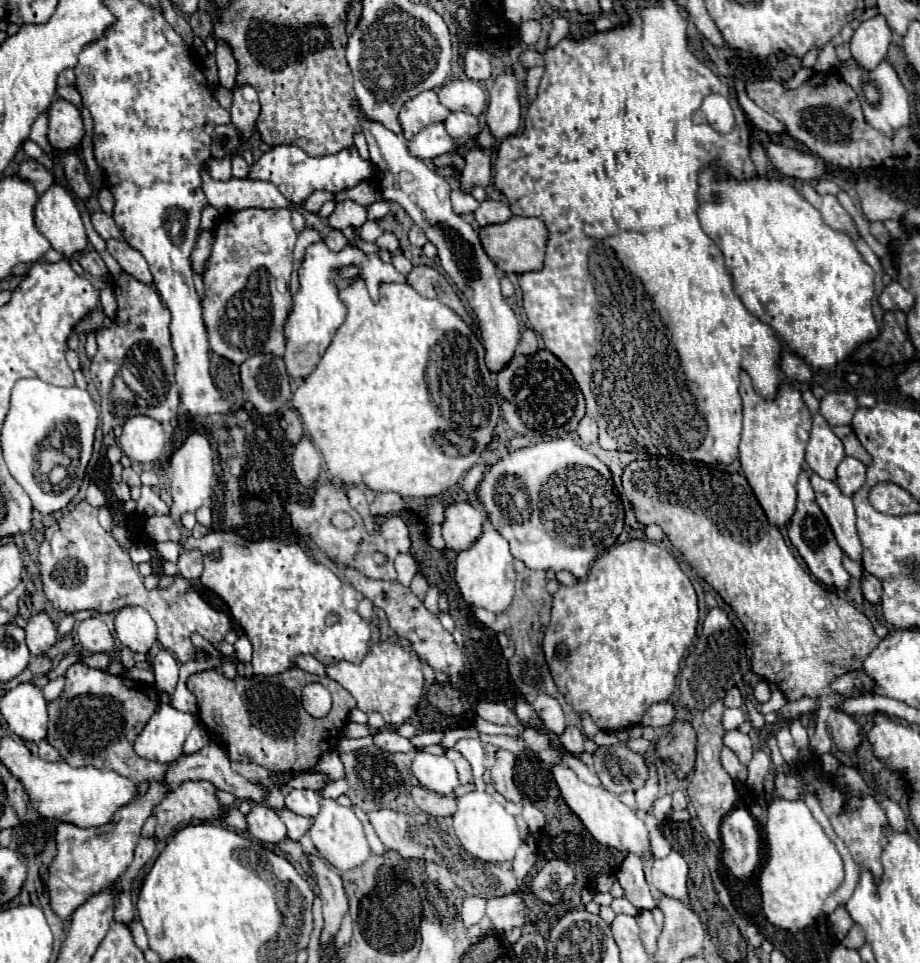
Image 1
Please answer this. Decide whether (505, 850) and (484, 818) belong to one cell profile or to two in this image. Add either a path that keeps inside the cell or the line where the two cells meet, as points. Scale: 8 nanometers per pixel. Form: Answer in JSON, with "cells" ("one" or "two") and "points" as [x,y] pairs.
{"cells":"one","points":[[491,834]]}

